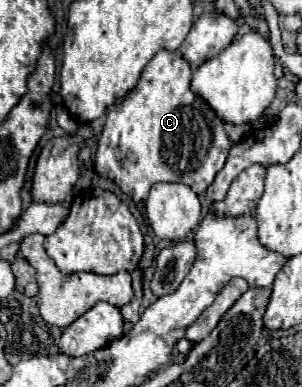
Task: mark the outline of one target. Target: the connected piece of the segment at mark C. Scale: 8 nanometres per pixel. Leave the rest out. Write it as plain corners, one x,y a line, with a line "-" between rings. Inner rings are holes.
162,50
146,64
136,88
106,116
94,156
94,166
102,178
112,180
134,202
146,200
150,188
158,182
182,182
196,194
204,194
228,158
232,142
224,132
224,122
200,96
190,90
190,80
190,64
178,52

